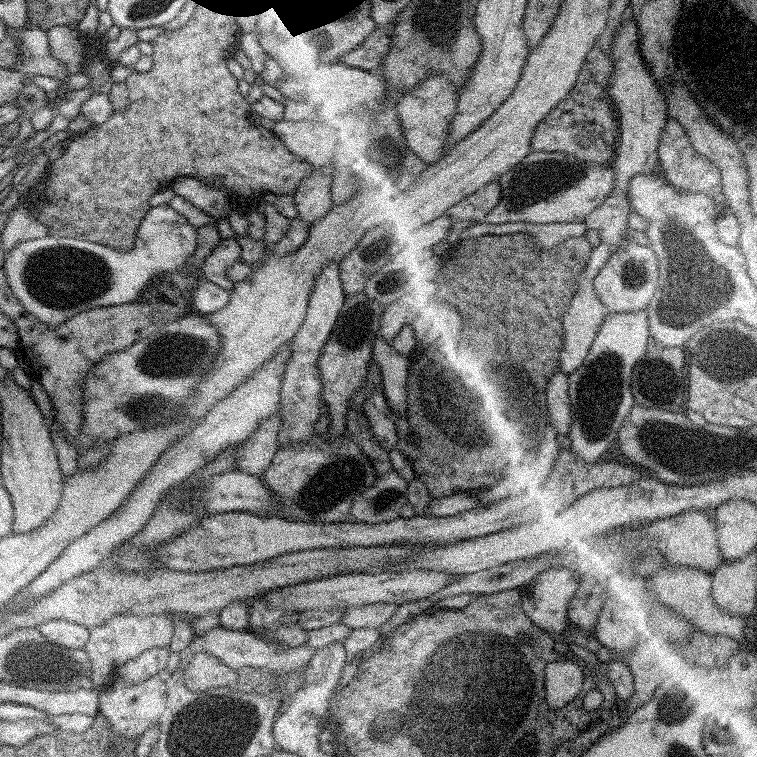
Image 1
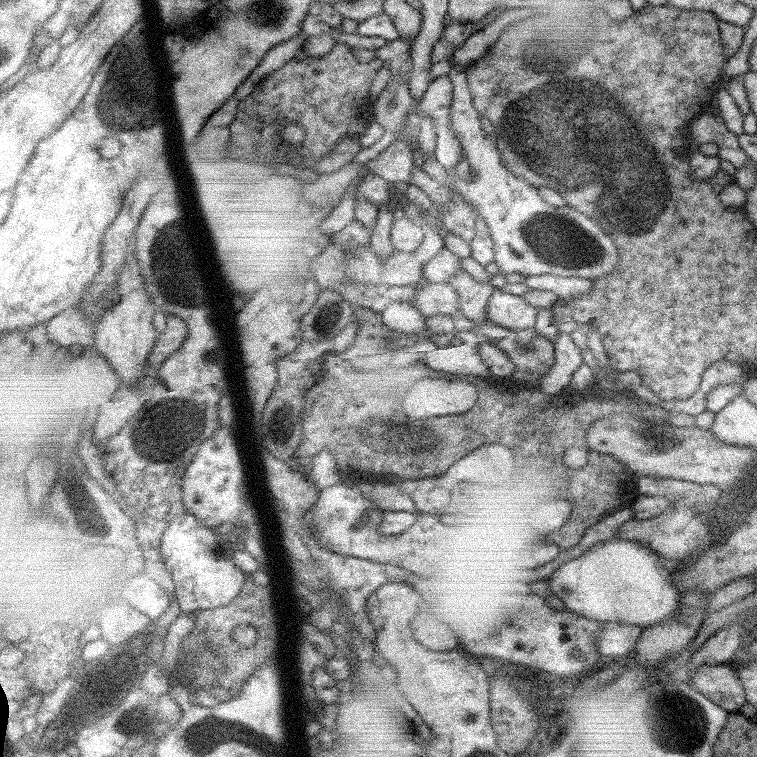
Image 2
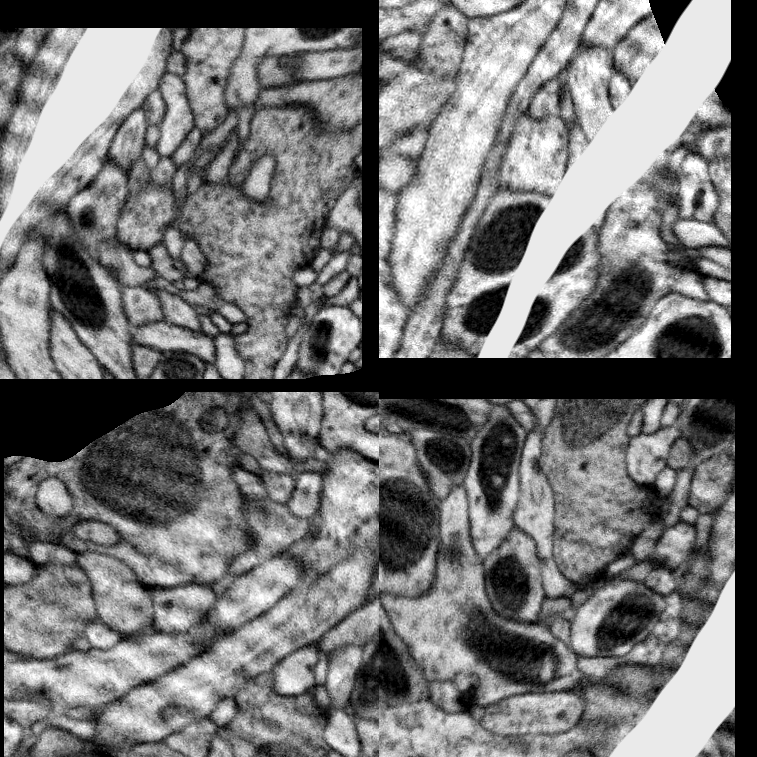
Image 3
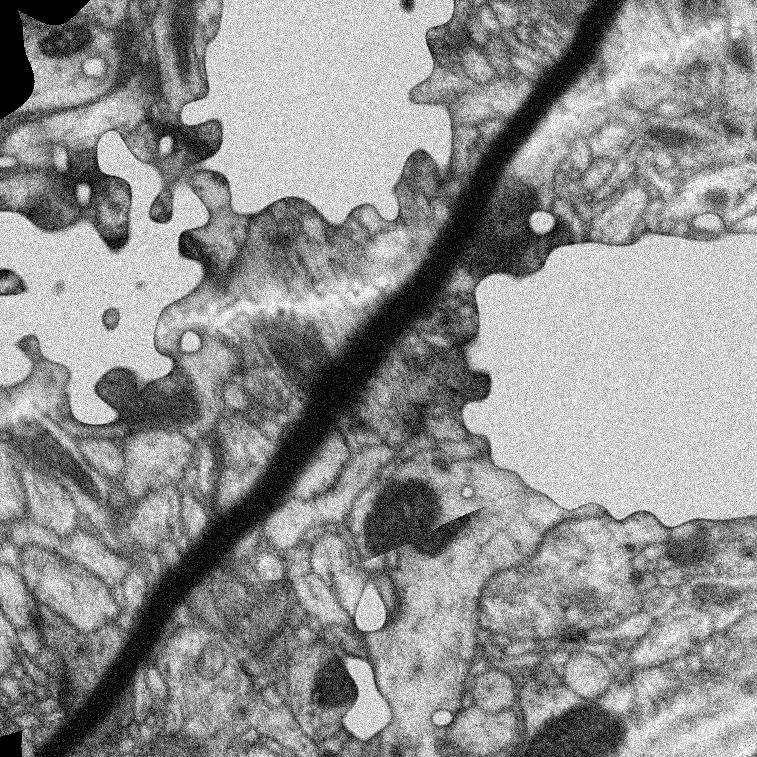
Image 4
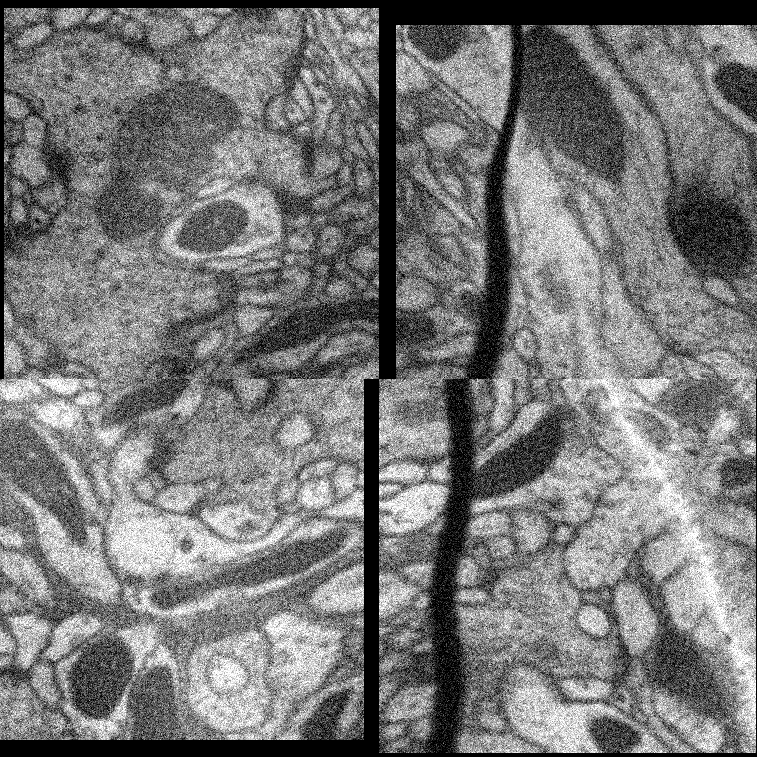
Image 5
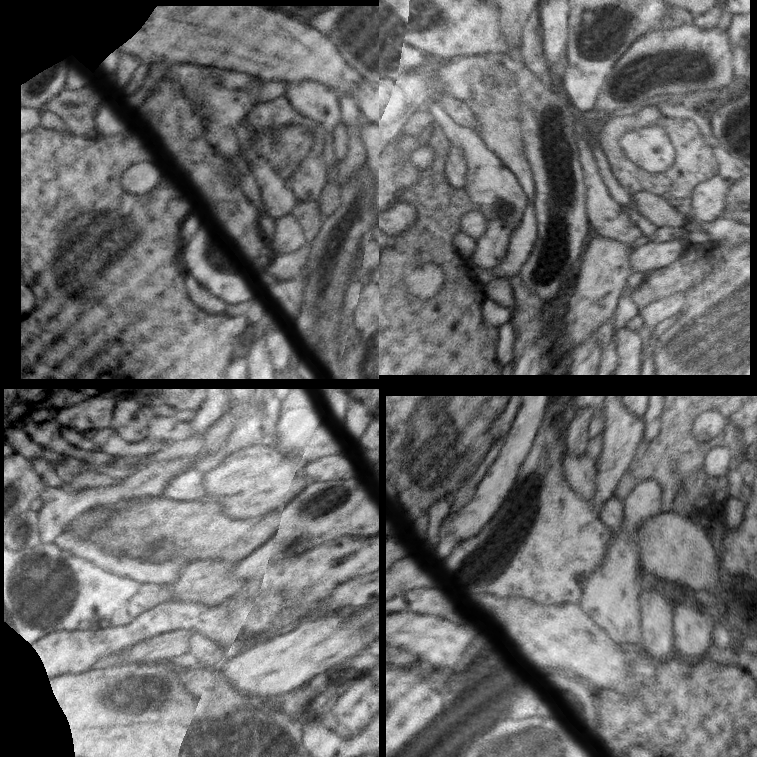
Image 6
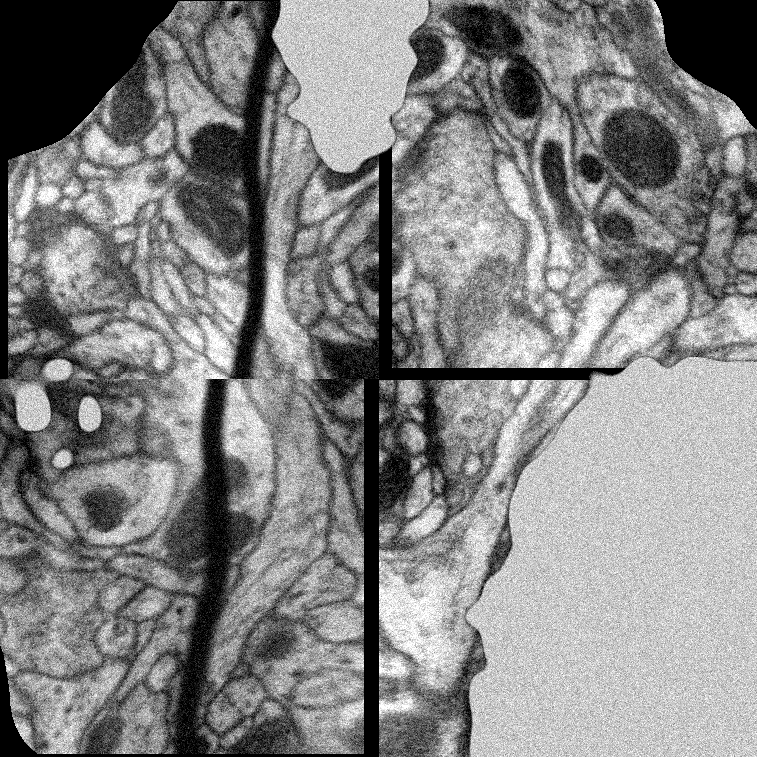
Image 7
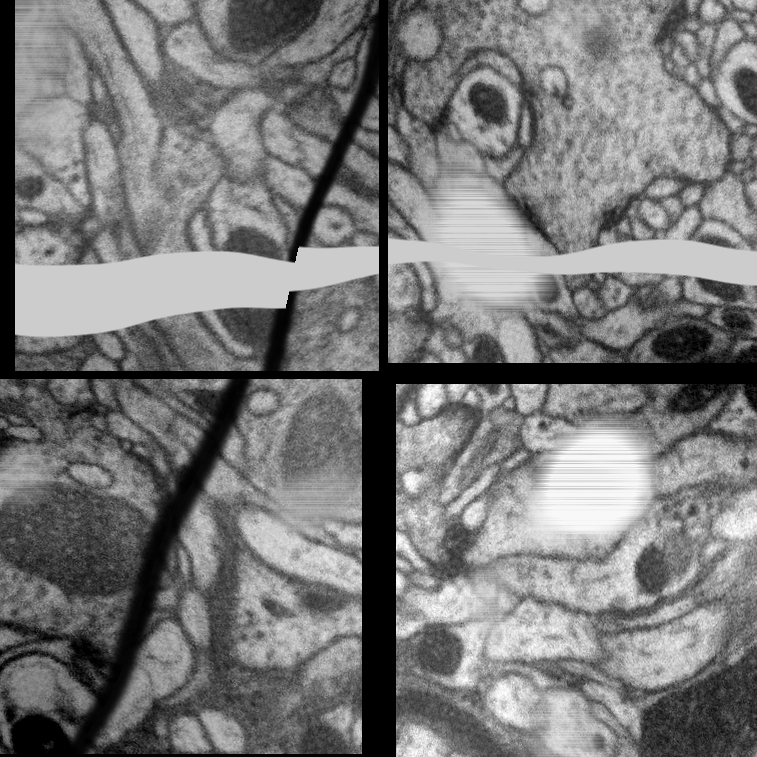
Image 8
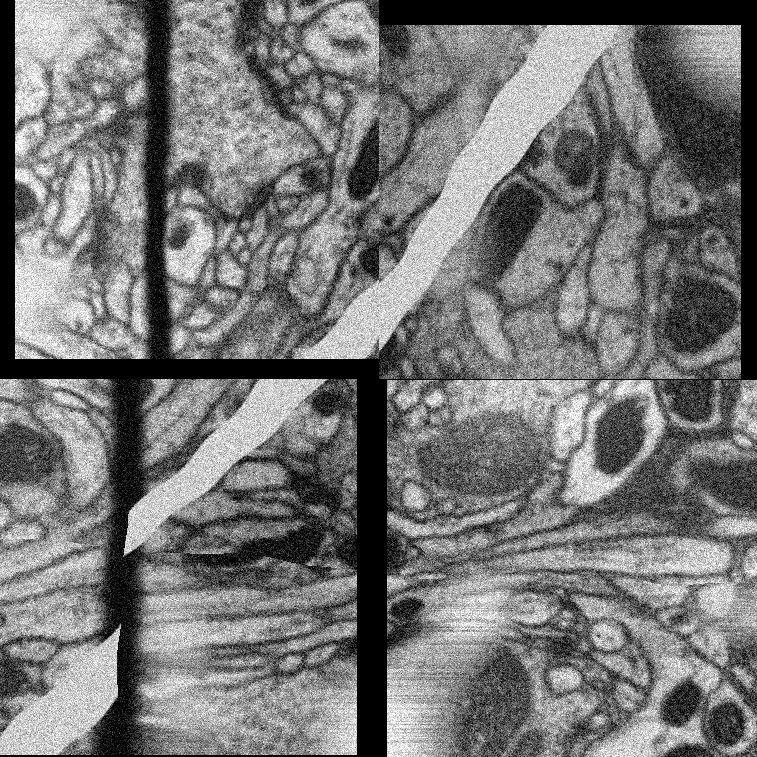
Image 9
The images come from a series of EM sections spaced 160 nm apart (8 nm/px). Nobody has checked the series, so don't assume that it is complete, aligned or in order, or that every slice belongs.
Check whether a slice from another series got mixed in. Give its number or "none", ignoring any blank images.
4

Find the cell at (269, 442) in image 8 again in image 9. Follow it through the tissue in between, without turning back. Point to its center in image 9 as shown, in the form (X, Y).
(487, 459)

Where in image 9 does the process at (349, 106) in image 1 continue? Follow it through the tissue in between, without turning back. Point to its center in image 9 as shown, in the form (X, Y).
(345, 40)

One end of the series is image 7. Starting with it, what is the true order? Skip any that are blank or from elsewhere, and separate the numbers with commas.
7, 3, 1, 9, 8, 6, 5, 2

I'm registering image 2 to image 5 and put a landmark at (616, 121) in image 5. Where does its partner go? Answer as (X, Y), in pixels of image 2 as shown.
(119, 78)

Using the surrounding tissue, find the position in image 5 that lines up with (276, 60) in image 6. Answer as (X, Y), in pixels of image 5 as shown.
(31, 374)

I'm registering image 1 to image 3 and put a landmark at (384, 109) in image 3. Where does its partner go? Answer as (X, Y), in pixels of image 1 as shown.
(257, 552)

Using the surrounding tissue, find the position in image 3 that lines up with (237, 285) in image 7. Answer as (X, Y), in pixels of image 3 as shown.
(111, 181)

